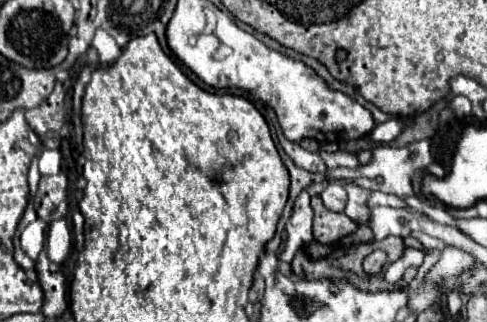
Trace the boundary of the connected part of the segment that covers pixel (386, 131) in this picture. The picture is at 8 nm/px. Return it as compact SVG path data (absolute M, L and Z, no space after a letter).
M394 117L394 119L390 119L390 121L386 121L386 123L380 123L378 127L374 127L368 137L370 137L374 143L390 143L392 139L398 137L398 133L400 133L402 129L404 129L402 121L400 121L398 117Z

